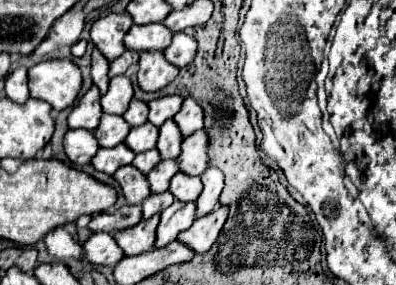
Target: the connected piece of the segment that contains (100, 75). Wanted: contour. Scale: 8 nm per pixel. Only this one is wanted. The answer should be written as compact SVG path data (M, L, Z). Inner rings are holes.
M93 48L93 62L91 62L91 76L93 76L93 84L99 86L101 94L107 92L107 86L109 86L109 78L107 78L107 58L103 58L103 54Z

